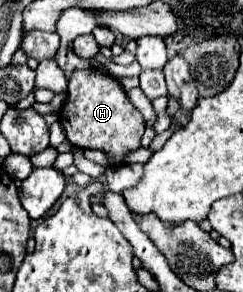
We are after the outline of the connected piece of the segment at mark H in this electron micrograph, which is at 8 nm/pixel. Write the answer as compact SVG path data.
M95 68L73 70L69 76L69 96L59 114L59 122L73 146L105 150L115 160L119 160L125 152L139 148L139 140L145 130L143 116L129 102L121 84L111 74Z

